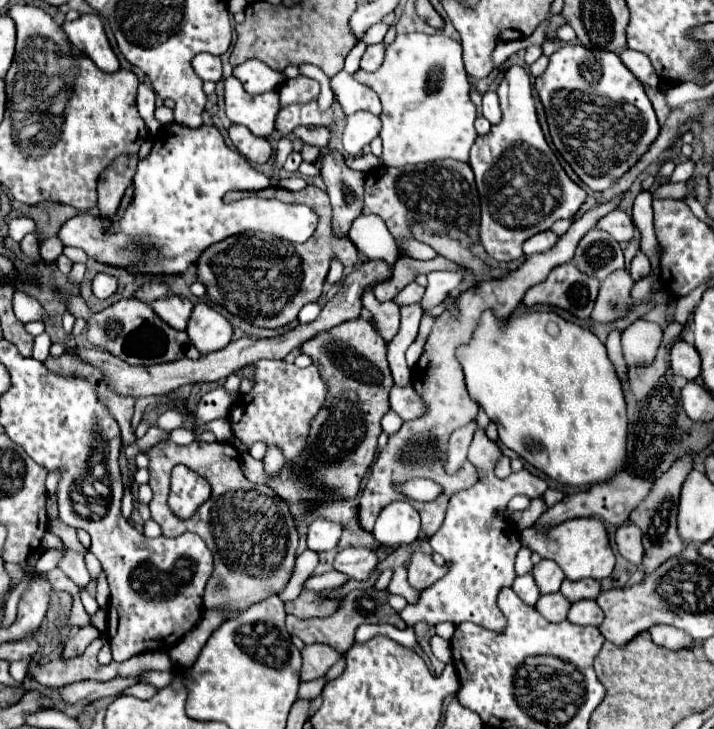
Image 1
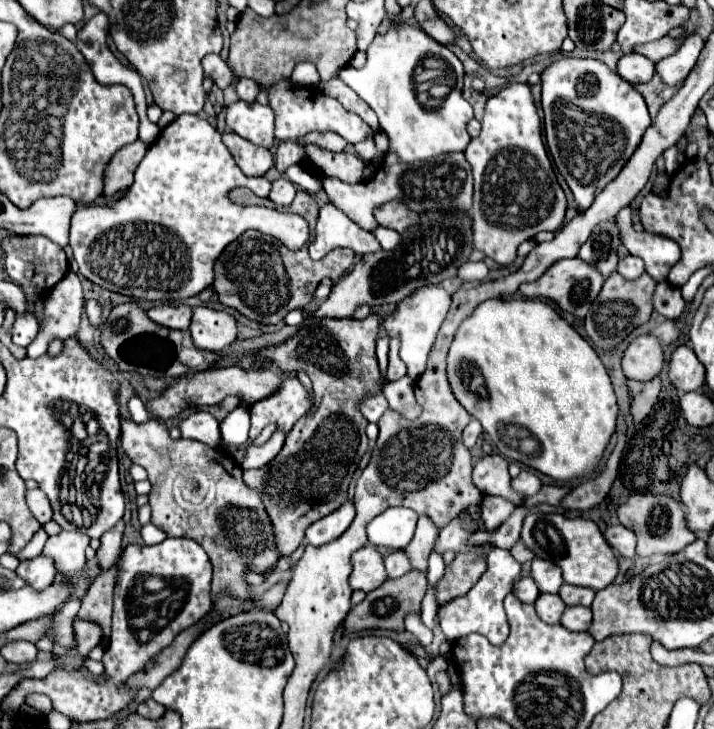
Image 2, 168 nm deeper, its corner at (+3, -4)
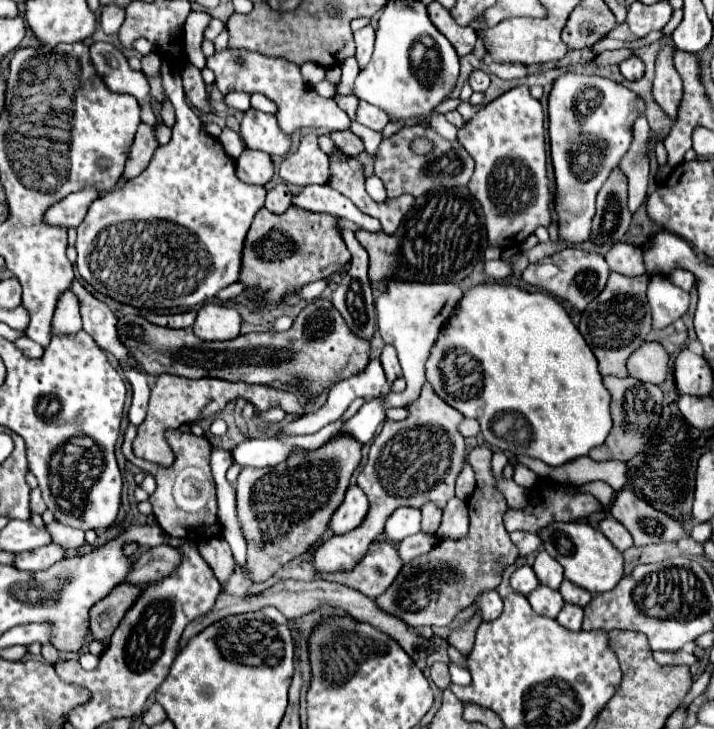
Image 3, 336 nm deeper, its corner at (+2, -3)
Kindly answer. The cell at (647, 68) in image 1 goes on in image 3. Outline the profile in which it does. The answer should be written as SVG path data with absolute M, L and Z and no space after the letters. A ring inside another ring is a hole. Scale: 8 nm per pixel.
M631 56L631 58L623 60L619 64L619 68L621 68L621 74L627 80L639 80L639 78L643 78L643 72L645 72L645 64L637 56Z

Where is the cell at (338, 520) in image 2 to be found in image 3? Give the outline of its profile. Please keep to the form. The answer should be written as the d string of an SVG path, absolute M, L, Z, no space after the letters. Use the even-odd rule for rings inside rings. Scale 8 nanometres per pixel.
M349 486L343 504L335 510L329 522L329 528L333 530L333 534L351 532L365 520L367 510L369 510L369 500L365 492L359 486Z

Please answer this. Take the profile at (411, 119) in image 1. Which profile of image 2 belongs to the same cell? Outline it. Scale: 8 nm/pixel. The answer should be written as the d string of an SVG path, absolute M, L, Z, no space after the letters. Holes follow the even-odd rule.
M400 25L374 37L372 47L368 47L366 65L362 69L348 65L338 77L376 111L380 129L388 135L388 151L372 159L368 163L370 167L380 165L388 153L394 153L404 163L414 163L444 153L464 151L470 143L466 125L474 119L474 111L462 97L462 61L446 45L440 45L418 27ZM430 83L454 83L454 87L446 97L434 99L428 97Z

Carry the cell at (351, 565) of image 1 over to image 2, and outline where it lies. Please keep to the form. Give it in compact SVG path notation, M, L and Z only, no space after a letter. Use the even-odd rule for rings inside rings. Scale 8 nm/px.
M368 543L352 555L350 587L368 593L380 587L384 581L386 581L386 571L384 571L382 555L376 551L374 545Z

